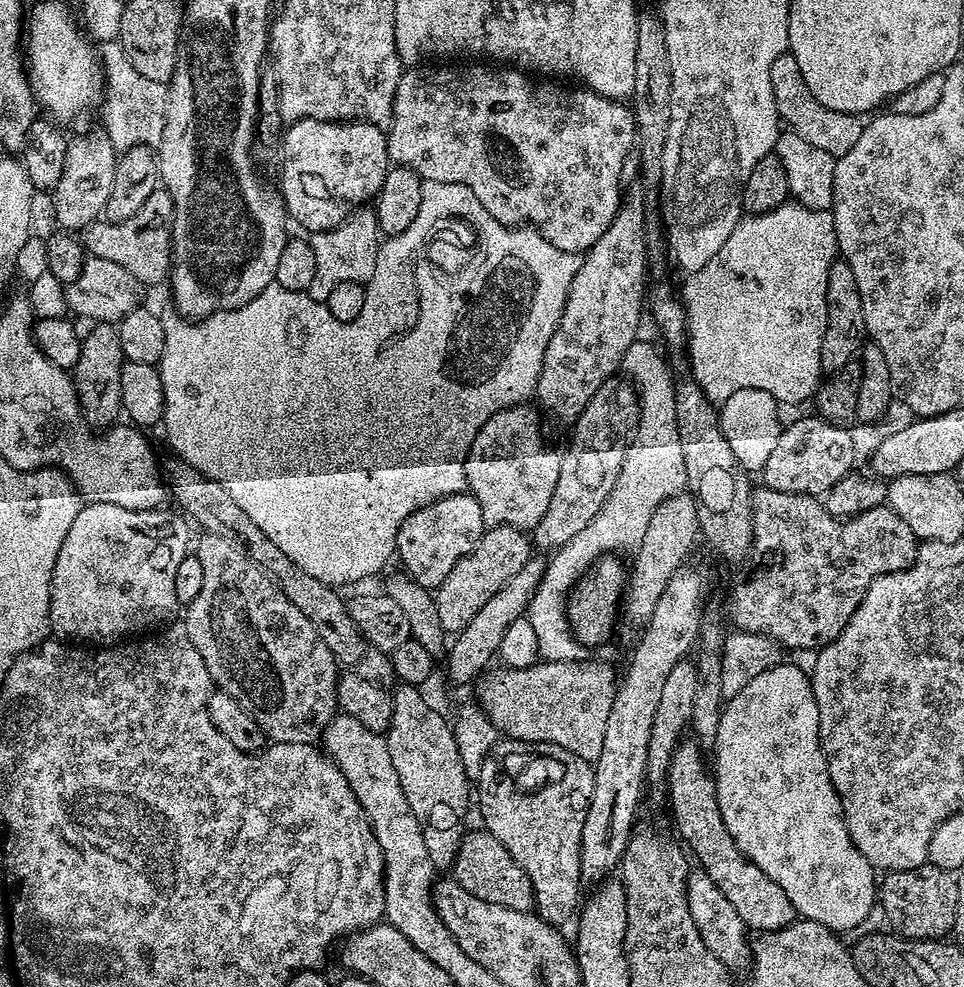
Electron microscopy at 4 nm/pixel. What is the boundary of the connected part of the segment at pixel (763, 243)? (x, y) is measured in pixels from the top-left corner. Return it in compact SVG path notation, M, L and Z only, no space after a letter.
M795 202L779 204L774 210L762 213L761 216L745 215L734 226L730 238L726 238L726 246L702 266L702 270L691 273L684 284L684 316L688 319L688 342L686 352L692 355L692 372L701 390L708 395L713 402L722 402L734 394L734 390L753 388L754 390L766 390L781 405L800 404L803 400L811 401L821 379L820 351L826 334L826 278L830 266L838 258L836 247L836 231L834 230L834 218L829 210L810 210L806 206Z

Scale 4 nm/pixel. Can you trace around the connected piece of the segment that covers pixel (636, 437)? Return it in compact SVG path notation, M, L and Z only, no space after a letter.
M638 338L626 350L622 358L619 371L638 389L640 398L640 420L636 424L636 430L628 442L628 449L622 462L622 470L616 479L616 485L612 487L612 493L608 501L604 503L604 510L598 522L586 526L566 542L566 546L555 549L551 553L552 561L549 559L544 568L544 581L538 586L534 598L530 602L526 613L530 626L534 626L534 634L538 634L538 652L545 661L574 660L583 661L586 649L583 644L577 642L568 627L568 613L566 601L568 593L575 588L580 577L605 554L615 553L615 548L631 549L639 541L645 524L652 517L652 512L660 504L665 504L671 496L679 496L688 488L686 478L686 462L682 458L682 438L678 438L678 418L676 417L676 384L672 380L672 372L668 369L666 361L660 357L660 352L645 338Z

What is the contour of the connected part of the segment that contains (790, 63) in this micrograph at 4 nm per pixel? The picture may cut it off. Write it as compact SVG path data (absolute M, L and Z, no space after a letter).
M783 52L770 70L770 82L774 86L774 102L781 121L787 131L798 134L798 138L818 146L818 150L826 150L826 154L839 158L858 143L865 121L860 116L842 114L838 110L830 110L830 106L822 106L814 94L810 94L810 86L806 86L806 78L802 78L802 70L798 70L798 62L794 62L791 52Z

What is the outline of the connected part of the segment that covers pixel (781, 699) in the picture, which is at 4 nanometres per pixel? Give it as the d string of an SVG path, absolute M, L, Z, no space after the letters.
M781 662L770 670L762 670L762 674L758 674L758 678L750 678L750 682L746 682L746 686L742 686L742 690L738 690L738 694L730 697L720 713L718 738L714 749L715 756L714 775L718 794L718 810L722 810L722 822L726 822L726 830L730 830L730 838L734 838L738 850L742 850L742 854L746 854L746 858L750 858L750 862L754 862L754 866L758 866L758 870L762 870L762 874L766 874L766 878L770 878L770 882L775 882L786 894L786 898L790 898L797 917L810 922L818 922L837 934L846 933L854 926L858 926L867 918L870 910L878 904L878 876L872 863L861 854L858 846L854 846L854 842L850 838L850 830L844 821L842 802L834 790L834 782L830 782L826 754L820 745L818 702L814 698L809 673L805 669L803 672L796 664Z

